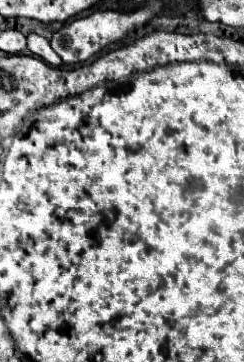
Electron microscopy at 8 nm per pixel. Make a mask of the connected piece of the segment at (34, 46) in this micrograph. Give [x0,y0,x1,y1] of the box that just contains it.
[27,34,61,66]

